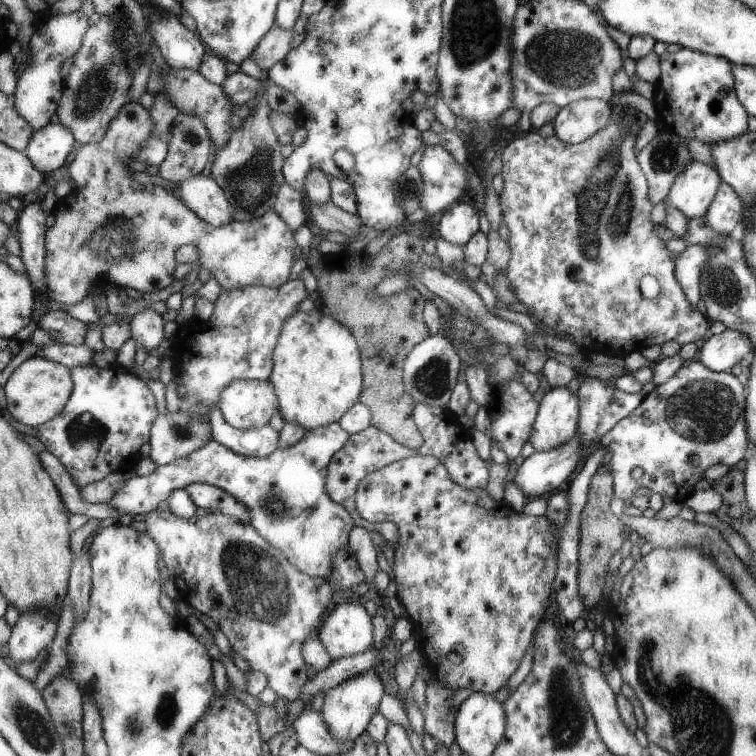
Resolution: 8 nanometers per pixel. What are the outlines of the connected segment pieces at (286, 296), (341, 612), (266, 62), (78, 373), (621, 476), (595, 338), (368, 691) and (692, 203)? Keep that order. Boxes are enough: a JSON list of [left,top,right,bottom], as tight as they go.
[[170,279,307,420],[315,603,372,659],[251,26,293,71],[34,363,156,490],[605,359,748,502],[500,106,710,357],[320,668,384,742],[665,160,722,219]]

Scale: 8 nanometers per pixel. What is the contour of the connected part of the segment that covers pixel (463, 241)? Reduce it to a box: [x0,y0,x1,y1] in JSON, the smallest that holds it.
[438,202,478,245]

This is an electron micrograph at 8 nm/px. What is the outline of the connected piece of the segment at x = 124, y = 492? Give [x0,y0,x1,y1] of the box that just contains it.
[107,422,356,579]

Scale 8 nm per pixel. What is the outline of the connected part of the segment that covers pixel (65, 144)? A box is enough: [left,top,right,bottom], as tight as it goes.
[25,123,77,176]

